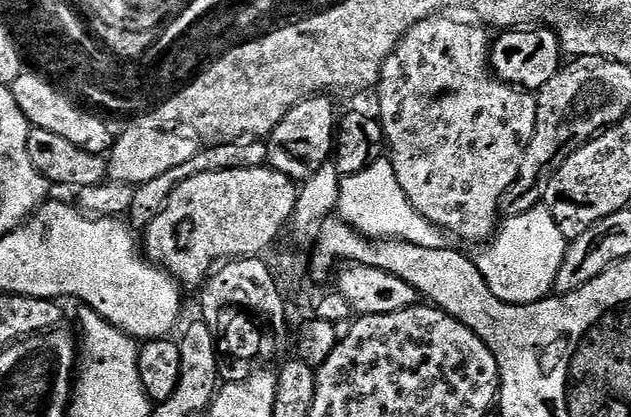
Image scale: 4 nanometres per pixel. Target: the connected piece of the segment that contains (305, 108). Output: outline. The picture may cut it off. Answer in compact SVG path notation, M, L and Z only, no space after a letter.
M317 96L302 100L267 135L268 160L267 165L273 170L282 172L293 180L306 180L314 176L323 166L329 165L334 154L334 143L338 133L338 113L332 107L328 96Z

